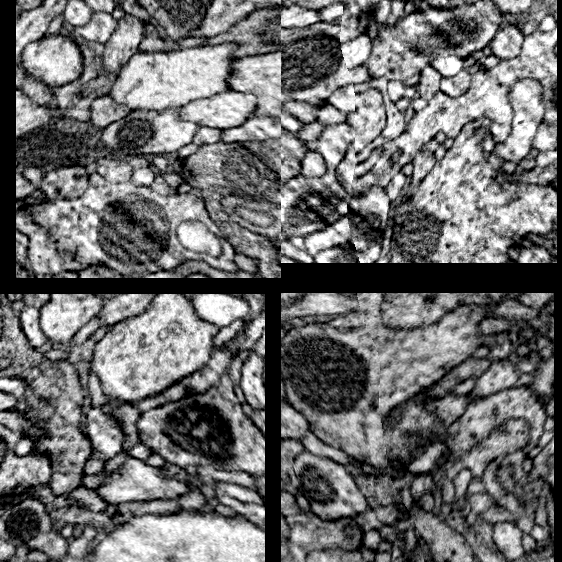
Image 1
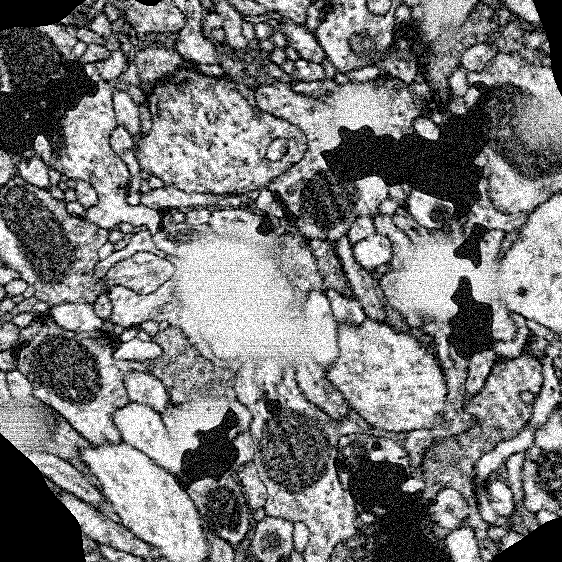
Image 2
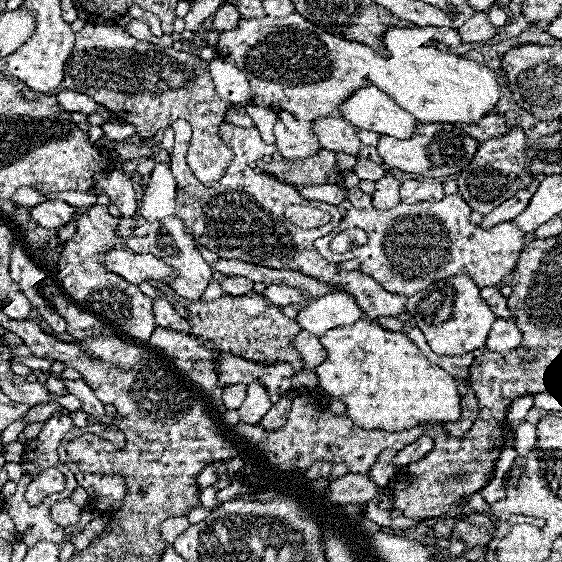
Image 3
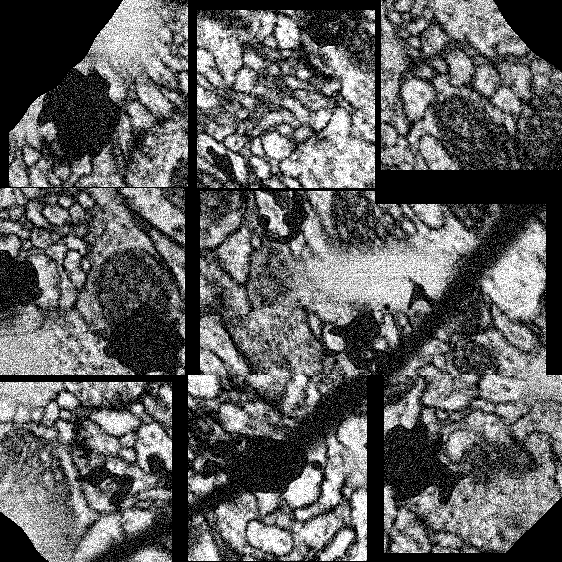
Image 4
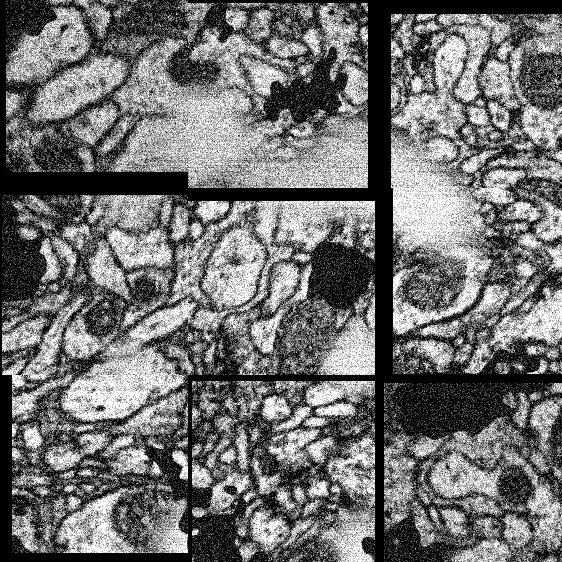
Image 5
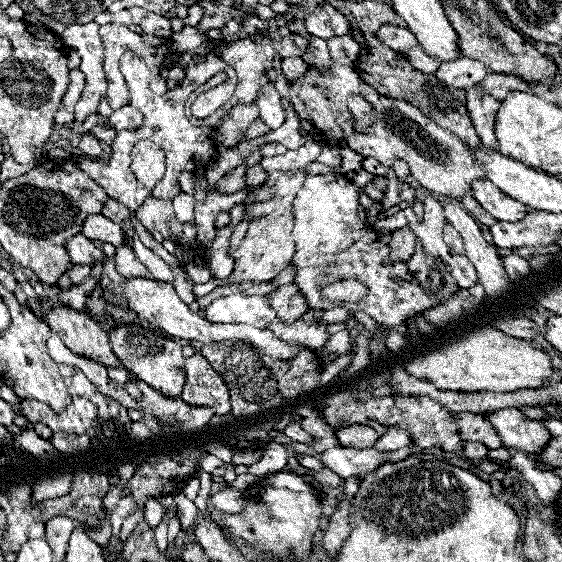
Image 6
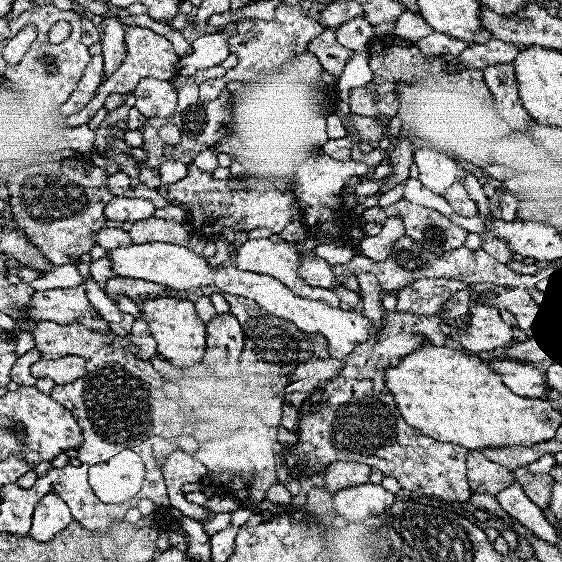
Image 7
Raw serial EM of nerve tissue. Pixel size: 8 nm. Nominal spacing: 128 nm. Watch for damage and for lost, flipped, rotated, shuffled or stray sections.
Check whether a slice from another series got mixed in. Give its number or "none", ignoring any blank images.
none

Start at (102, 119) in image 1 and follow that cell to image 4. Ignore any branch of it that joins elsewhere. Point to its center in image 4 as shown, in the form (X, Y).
(521, 338)

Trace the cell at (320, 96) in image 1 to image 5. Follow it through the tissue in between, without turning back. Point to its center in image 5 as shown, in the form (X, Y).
(177, 77)

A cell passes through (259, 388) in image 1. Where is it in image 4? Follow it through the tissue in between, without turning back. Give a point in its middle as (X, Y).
(204, 384)

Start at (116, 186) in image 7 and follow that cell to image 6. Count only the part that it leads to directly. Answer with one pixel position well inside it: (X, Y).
(116, 211)

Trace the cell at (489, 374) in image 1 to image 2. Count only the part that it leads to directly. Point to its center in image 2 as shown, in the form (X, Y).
(297, 37)

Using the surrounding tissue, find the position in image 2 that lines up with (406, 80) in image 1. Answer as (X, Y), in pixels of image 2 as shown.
(90, 247)

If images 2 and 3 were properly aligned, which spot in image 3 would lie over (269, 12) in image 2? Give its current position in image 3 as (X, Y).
(9, 389)

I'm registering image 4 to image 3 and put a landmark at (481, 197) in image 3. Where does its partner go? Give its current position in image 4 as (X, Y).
(462, 364)

